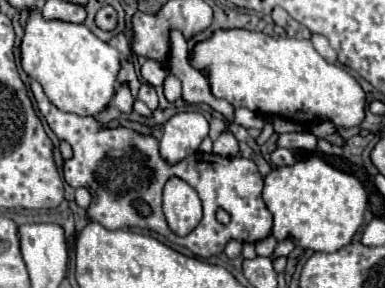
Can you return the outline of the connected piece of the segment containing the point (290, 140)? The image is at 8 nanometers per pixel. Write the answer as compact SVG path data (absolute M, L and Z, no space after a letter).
M284 133L278 135L276 147L286 147L286 149L304 149L304 151L314 151L318 139L312 133Z

